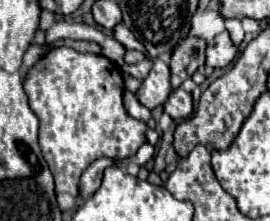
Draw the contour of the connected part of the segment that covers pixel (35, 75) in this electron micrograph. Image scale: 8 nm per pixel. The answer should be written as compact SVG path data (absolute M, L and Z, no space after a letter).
M57 47L45 53L29 71L25 93L39 117L39 145L55 177L55 191L77 197L81 173L101 157L131 157L145 143L143 121L131 119L123 107L123 73L103 55Z

